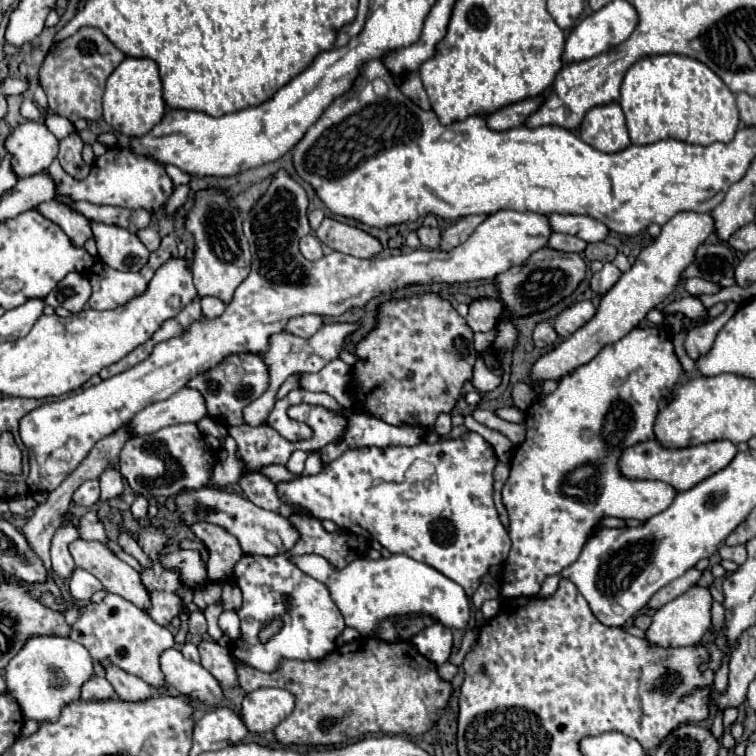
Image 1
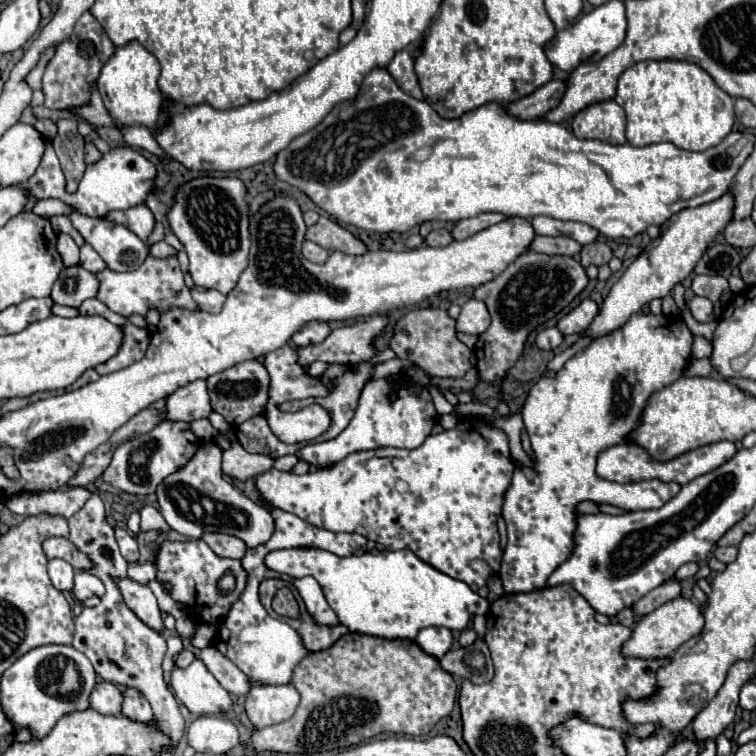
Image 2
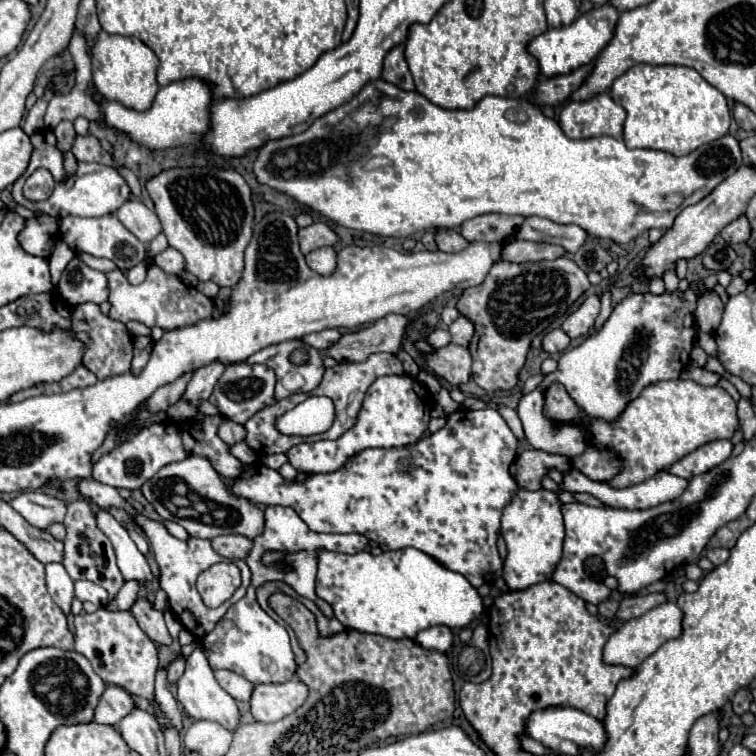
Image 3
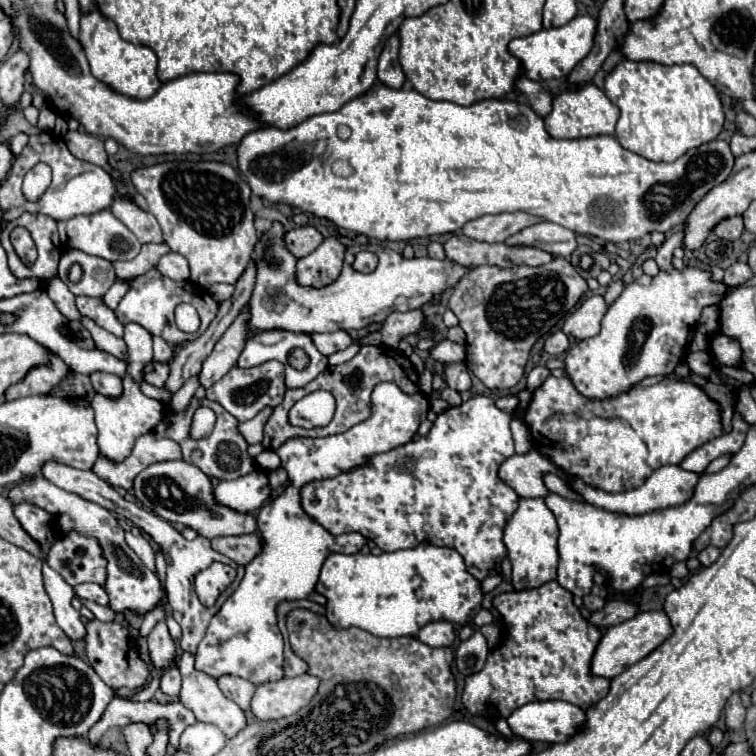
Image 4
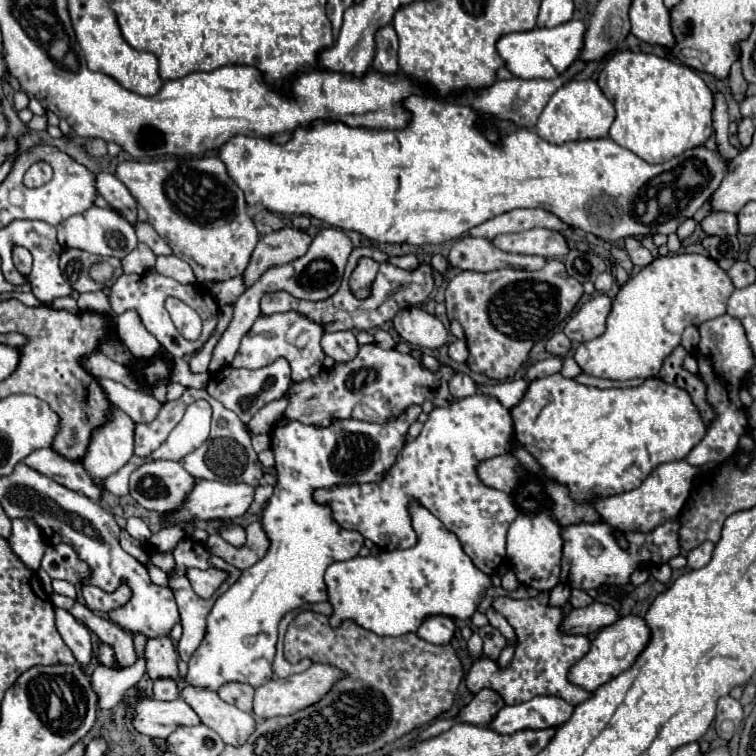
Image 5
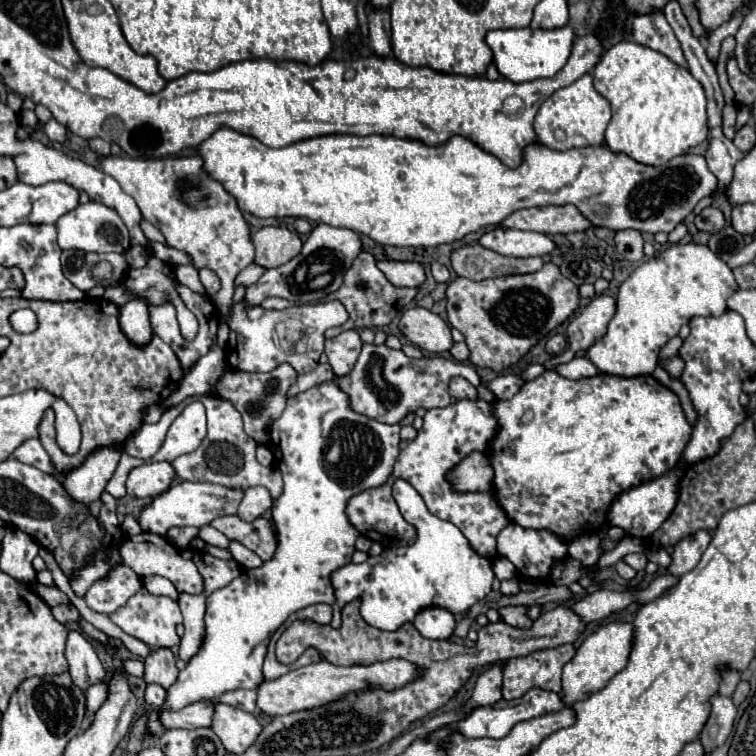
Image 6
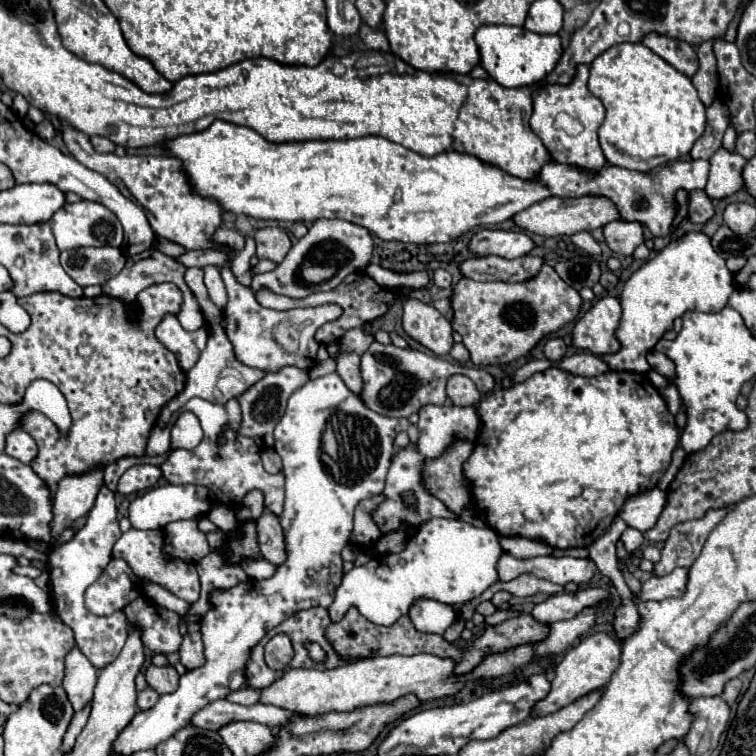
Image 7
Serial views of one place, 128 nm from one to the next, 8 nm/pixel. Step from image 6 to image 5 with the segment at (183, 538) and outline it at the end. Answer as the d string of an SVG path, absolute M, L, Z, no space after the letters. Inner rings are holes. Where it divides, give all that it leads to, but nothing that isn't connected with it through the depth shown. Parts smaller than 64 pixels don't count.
M170 526L170 528L160 530L158 534L152 534L150 540L148 540L148 544L156 552L170 552L176 546L176 540L182 540L182 538L184 538L184 530L180 530L176 526Z

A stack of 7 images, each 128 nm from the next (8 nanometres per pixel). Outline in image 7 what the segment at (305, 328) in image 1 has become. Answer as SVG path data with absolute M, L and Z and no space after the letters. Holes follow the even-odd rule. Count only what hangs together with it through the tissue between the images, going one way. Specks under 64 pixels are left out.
M340 340L326 344L328 354L336 360L336 374L344 380L344 384L354 392L360 394L362 378L360 378L360 356L356 352L344 352L340 348Z

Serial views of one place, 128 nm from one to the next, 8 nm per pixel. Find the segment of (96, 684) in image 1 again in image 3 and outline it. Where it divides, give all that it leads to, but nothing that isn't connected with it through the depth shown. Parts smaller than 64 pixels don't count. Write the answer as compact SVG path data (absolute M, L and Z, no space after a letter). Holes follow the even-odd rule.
M106 686L104 694L94 712L94 720L98 724L112 724L116 726L130 710L134 708L132 696L120 686Z

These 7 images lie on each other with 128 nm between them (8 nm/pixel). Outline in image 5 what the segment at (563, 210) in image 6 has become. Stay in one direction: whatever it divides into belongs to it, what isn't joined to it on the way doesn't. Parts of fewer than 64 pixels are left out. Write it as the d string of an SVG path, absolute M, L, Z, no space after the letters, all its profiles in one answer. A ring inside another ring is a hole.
M520 208L520 210L510 210L506 214L494 216L478 226L474 226L468 234L470 236L482 236L488 240L494 240L500 234L514 234L514 232L524 232L530 228L550 228L550 230L566 230L568 226L560 222L554 214L540 210L540 208Z

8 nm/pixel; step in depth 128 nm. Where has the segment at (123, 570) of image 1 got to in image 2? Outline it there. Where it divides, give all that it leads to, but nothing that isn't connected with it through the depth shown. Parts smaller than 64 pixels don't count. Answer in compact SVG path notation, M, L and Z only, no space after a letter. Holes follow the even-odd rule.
M48 538L44 542L44 552L48 558L64 558L76 570L94 568L94 562L84 552L80 552L68 538ZM114 578L120 594L124 596L126 606L150 628L156 628L158 632L164 630L164 624L160 620L160 608L156 602L156 596L148 586L142 586L140 582L132 578Z

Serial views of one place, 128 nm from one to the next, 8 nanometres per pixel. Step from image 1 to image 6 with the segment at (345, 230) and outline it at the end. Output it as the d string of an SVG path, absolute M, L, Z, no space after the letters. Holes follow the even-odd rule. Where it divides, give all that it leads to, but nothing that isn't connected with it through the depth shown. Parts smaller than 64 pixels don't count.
M284 226L262 228L252 236L256 246L254 264L262 268L276 268L292 260L302 250L302 240L296 232L290 232Z

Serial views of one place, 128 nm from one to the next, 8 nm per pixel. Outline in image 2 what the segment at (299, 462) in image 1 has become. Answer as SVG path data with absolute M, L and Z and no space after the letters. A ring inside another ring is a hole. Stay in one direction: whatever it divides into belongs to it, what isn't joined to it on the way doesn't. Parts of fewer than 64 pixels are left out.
M292 454L292 456L282 456L282 458L278 458L278 460L274 462L274 468L276 468L276 470L282 470L282 472L290 472L290 470L296 466L296 462L298 462L298 456L296 456L296 454Z

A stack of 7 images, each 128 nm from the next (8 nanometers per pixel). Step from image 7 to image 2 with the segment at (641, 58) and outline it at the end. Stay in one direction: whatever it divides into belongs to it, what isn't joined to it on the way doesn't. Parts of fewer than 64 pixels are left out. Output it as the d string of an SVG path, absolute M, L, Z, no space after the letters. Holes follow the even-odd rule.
M644 60L630 66L618 80L618 92L614 100L624 108L628 116L626 138L632 146L672 142L684 150L708 150L720 144L734 126L734 98L718 88L706 70L686 60Z

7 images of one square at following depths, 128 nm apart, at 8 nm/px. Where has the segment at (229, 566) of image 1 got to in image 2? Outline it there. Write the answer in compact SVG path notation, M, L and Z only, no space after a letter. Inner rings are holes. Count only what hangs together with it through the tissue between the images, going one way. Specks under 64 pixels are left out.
M208 532L208 534L202 536L202 540L220 558L242 558L246 554L246 550L248 550L246 544L240 538L228 536L228 534L220 534L220 532Z

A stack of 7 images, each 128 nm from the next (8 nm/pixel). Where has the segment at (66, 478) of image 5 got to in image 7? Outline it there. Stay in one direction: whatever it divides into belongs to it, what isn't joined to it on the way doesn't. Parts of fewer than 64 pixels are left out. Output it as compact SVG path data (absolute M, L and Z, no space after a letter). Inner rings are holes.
M16 428L16 430L8 436L8 440L6 440L6 450L4 450L4 452L6 452L8 456L24 462L24 464L30 464L30 462L36 458L36 454L38 454L38 446L36 446L34 438L32 438L28 432L24 432L22 428Z

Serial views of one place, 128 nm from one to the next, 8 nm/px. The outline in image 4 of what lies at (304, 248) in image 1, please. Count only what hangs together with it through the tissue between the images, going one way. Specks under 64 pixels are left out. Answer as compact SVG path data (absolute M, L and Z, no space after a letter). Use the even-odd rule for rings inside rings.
M326 238L312 254L298 260L298 280L304 286L328 286L336 280L344 260L344 244L336 238Z

